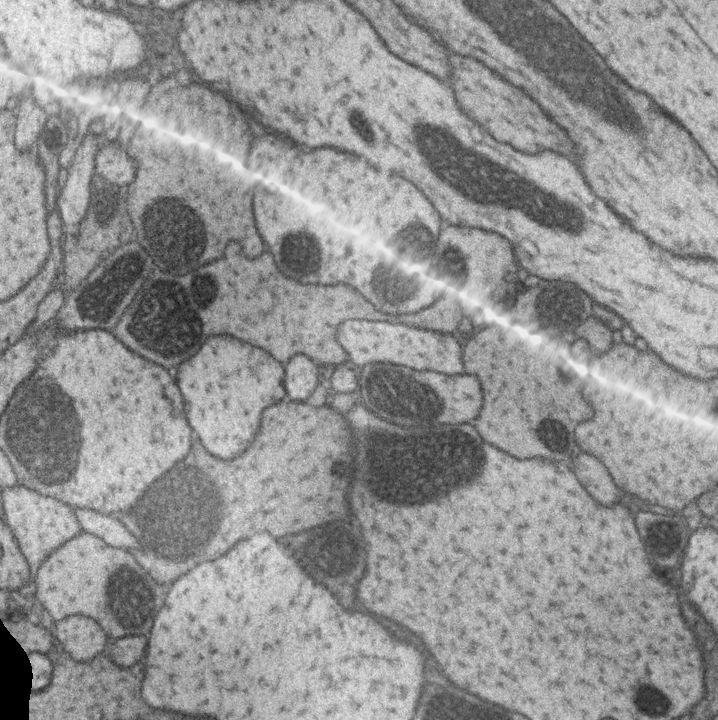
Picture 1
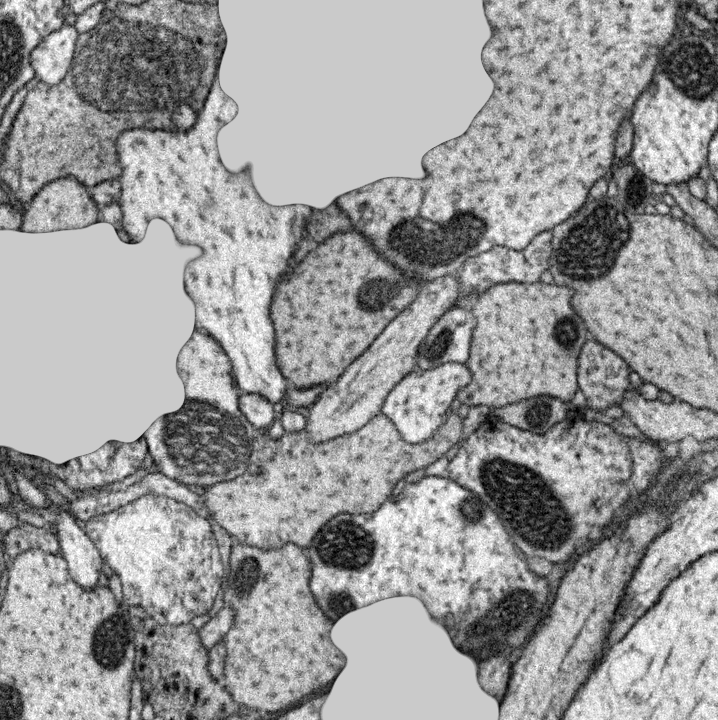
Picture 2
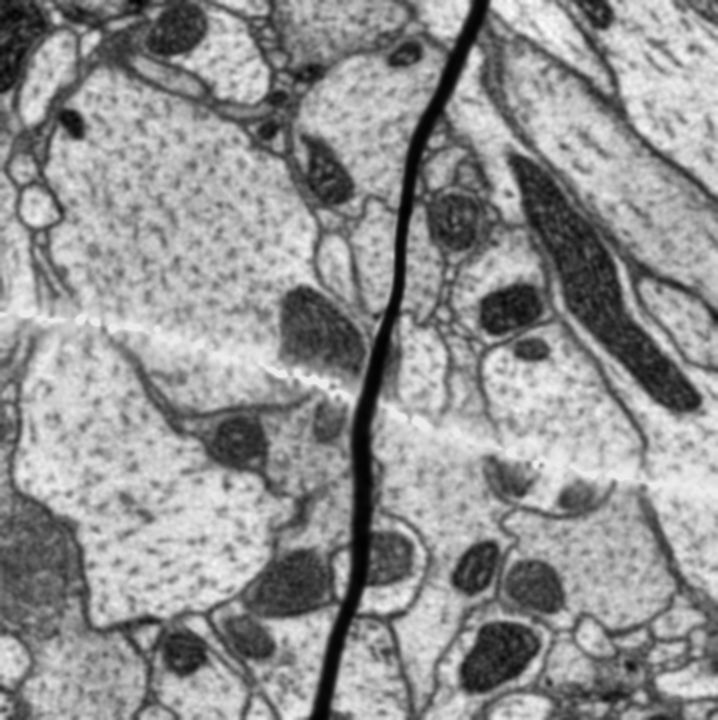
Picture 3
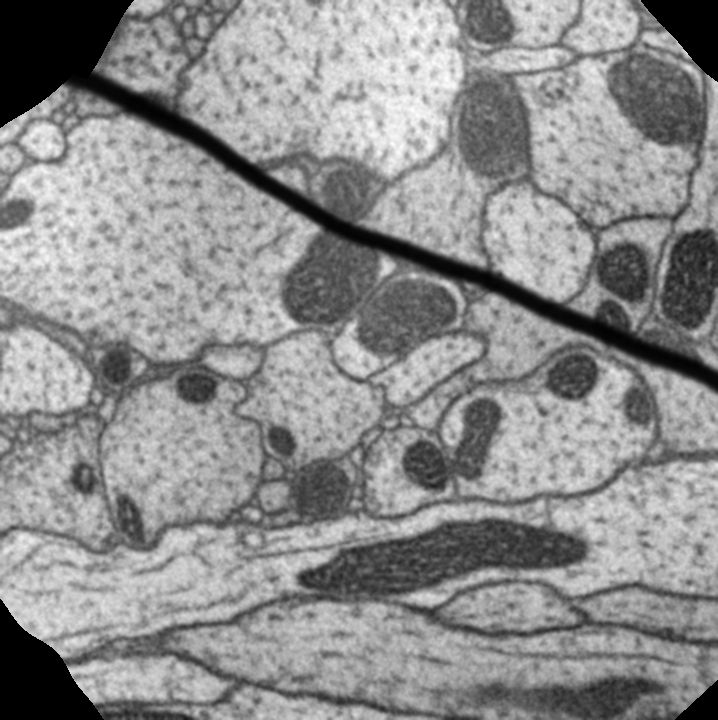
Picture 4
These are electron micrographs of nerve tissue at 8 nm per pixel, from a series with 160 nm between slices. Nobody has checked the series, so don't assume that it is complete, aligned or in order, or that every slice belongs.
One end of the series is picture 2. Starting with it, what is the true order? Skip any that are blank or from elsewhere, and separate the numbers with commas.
2, 3, 4, 1

